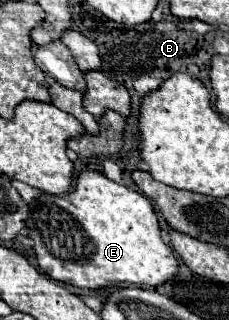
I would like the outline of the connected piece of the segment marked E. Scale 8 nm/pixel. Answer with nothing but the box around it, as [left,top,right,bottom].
[27,170,177,288]

